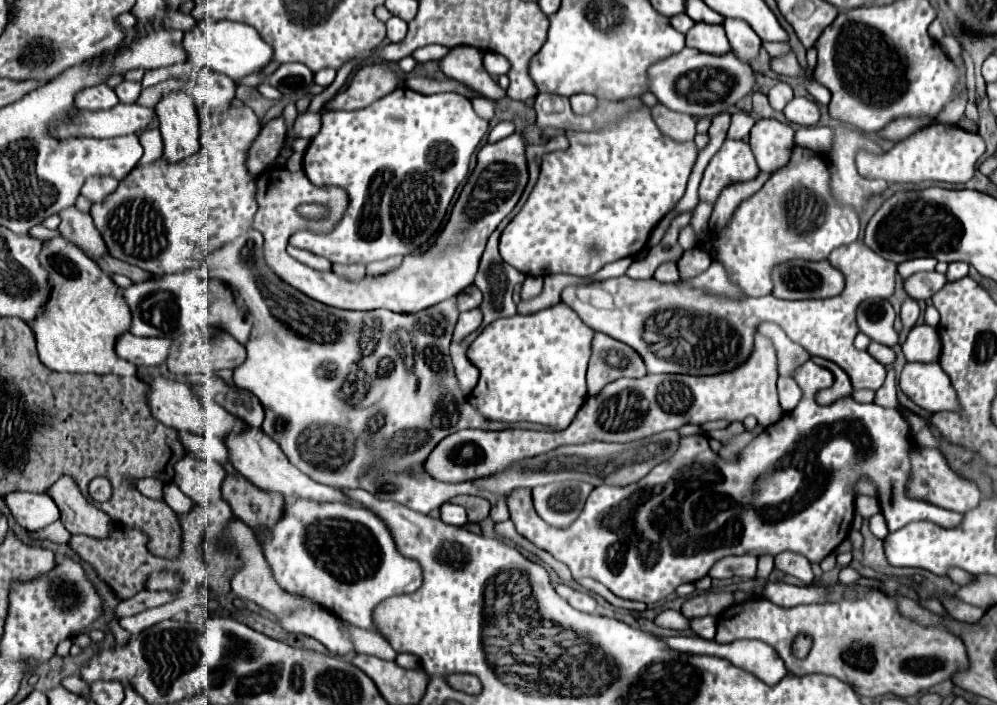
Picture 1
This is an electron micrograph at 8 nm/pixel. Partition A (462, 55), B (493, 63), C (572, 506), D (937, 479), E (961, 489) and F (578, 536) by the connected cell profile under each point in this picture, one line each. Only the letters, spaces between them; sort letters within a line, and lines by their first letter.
A
B
C
D E
F

